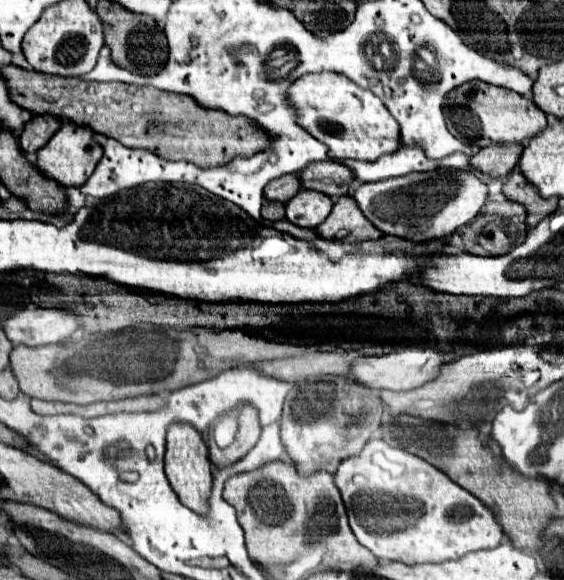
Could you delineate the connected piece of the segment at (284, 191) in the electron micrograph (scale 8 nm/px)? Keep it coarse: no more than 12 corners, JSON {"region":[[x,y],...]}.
{"region":[[283,175],[265,187],[269,201],[287,203],[301,189],[299,175]]}

